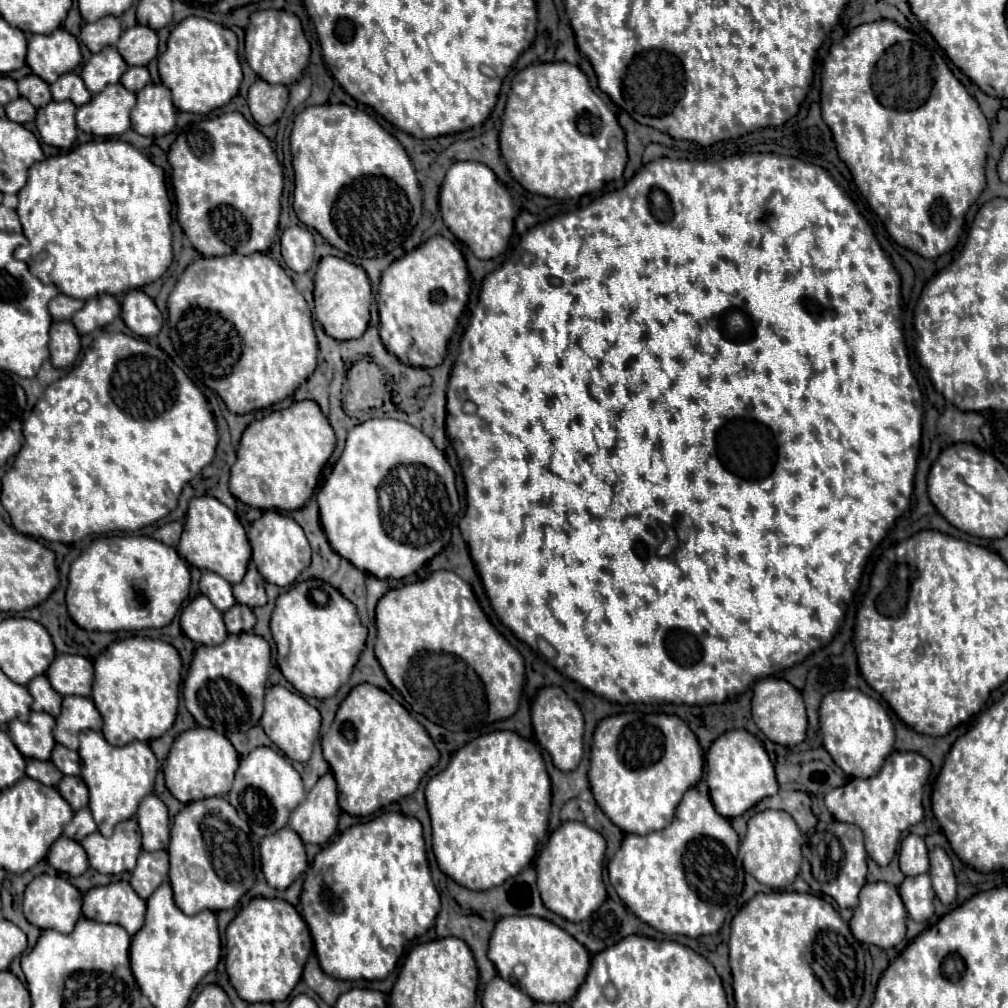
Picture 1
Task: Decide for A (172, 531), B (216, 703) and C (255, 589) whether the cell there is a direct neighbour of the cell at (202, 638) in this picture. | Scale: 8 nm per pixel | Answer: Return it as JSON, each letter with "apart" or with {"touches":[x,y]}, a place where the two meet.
{"A":"apart","B":{"touches":[213,645]},"C":"apart"}

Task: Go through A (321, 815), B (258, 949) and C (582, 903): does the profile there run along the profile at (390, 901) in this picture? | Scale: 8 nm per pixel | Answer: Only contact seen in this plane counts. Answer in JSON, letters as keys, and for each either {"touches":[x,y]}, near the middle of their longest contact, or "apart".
{"A":{"touches":[330,840]},"B":{"touches":[308,929]},"C":"apart"}

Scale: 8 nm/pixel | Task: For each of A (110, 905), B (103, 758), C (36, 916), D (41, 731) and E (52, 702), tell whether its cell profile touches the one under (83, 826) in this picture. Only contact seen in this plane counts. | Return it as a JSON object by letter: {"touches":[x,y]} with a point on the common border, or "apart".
{"A":"apart","B":{"touches":[93,818]},"C":"apart","D":"apart","E":"apart"}

